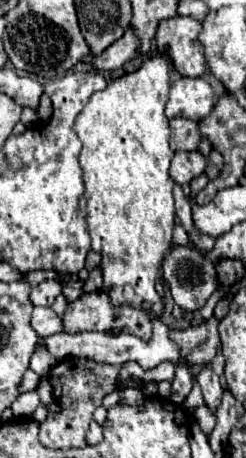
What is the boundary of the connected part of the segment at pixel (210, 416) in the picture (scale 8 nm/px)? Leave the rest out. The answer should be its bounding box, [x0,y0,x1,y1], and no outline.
[194,405,216,435]

